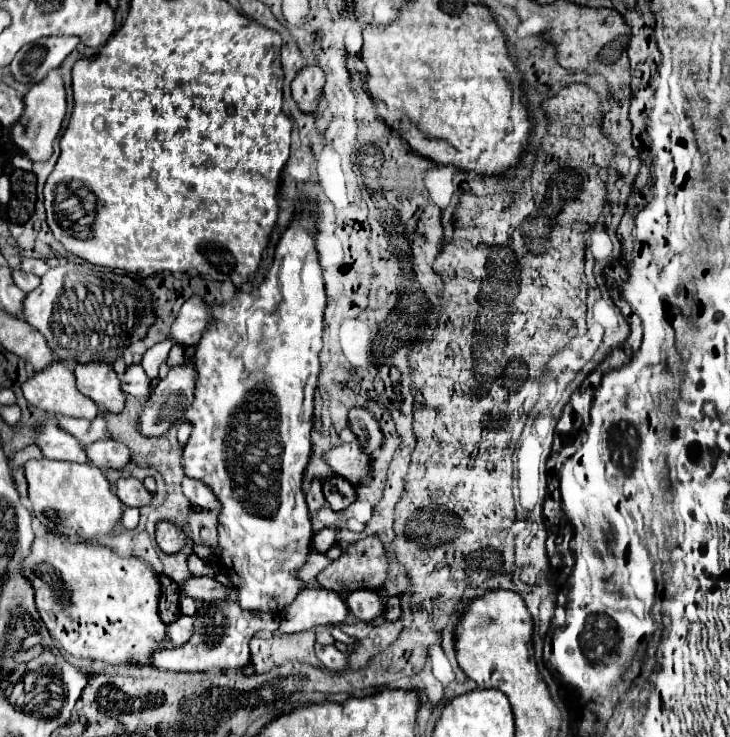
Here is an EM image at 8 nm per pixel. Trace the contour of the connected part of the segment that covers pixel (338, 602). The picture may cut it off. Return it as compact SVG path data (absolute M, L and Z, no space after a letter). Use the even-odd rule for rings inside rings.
M309 587L287 607L281 633L299 633L319 625L339 625L349 617L347 603L335 591ZM291 609L291 611L289 611Z

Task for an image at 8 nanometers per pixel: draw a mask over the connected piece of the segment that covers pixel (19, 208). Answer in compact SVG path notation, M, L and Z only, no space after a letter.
M15 169L11 173L11 199L7 203L7 215L11 223L27 223L35 211L37 177L33 171Z

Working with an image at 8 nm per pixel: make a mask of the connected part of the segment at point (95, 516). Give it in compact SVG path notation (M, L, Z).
M27 461L25 477L29 481L29 499L35 517L55 535L71 541L91 541L97 535L111 533L123 517L125 505L113 493L109 481L95 465L63 461Z

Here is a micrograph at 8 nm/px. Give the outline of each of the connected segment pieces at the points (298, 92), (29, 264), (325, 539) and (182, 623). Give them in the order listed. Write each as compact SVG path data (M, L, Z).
M309 63L307 67L303 67L297 73L297 77L291 83L291 91L293 91L293 97L295 97L297 105L301 107L301 111L313 113L315 97L319 95L323 83L325 83L325 75L323 75L323 69L319 67L319 63Z
M23 259L23 263L21 263L21 269L23 271L27 271L27 273L35 273L35 275L45 275L51 267L47 265L47 261L45 259Z
M325 527L323 531L315 533L315 537L313 537L313 549L325 553L329 547L335 545L337 533L339 533L339 529L335 529L335 527Z
M181 615L175 623L167 625L167 639L175 647L181 647L191 639L191 629L193 627L195 627L195 615Z

